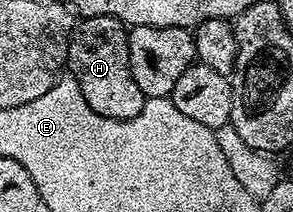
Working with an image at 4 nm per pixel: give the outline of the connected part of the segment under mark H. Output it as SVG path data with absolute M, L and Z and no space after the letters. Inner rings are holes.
M82 17L70 32L70 46L66 52L69 76L76 79L80 95L96 111L96 115L113 121L127 121L140 115L144 100L136 79L132 79L132 67L128 55L130 34L127 26L115 17Z

